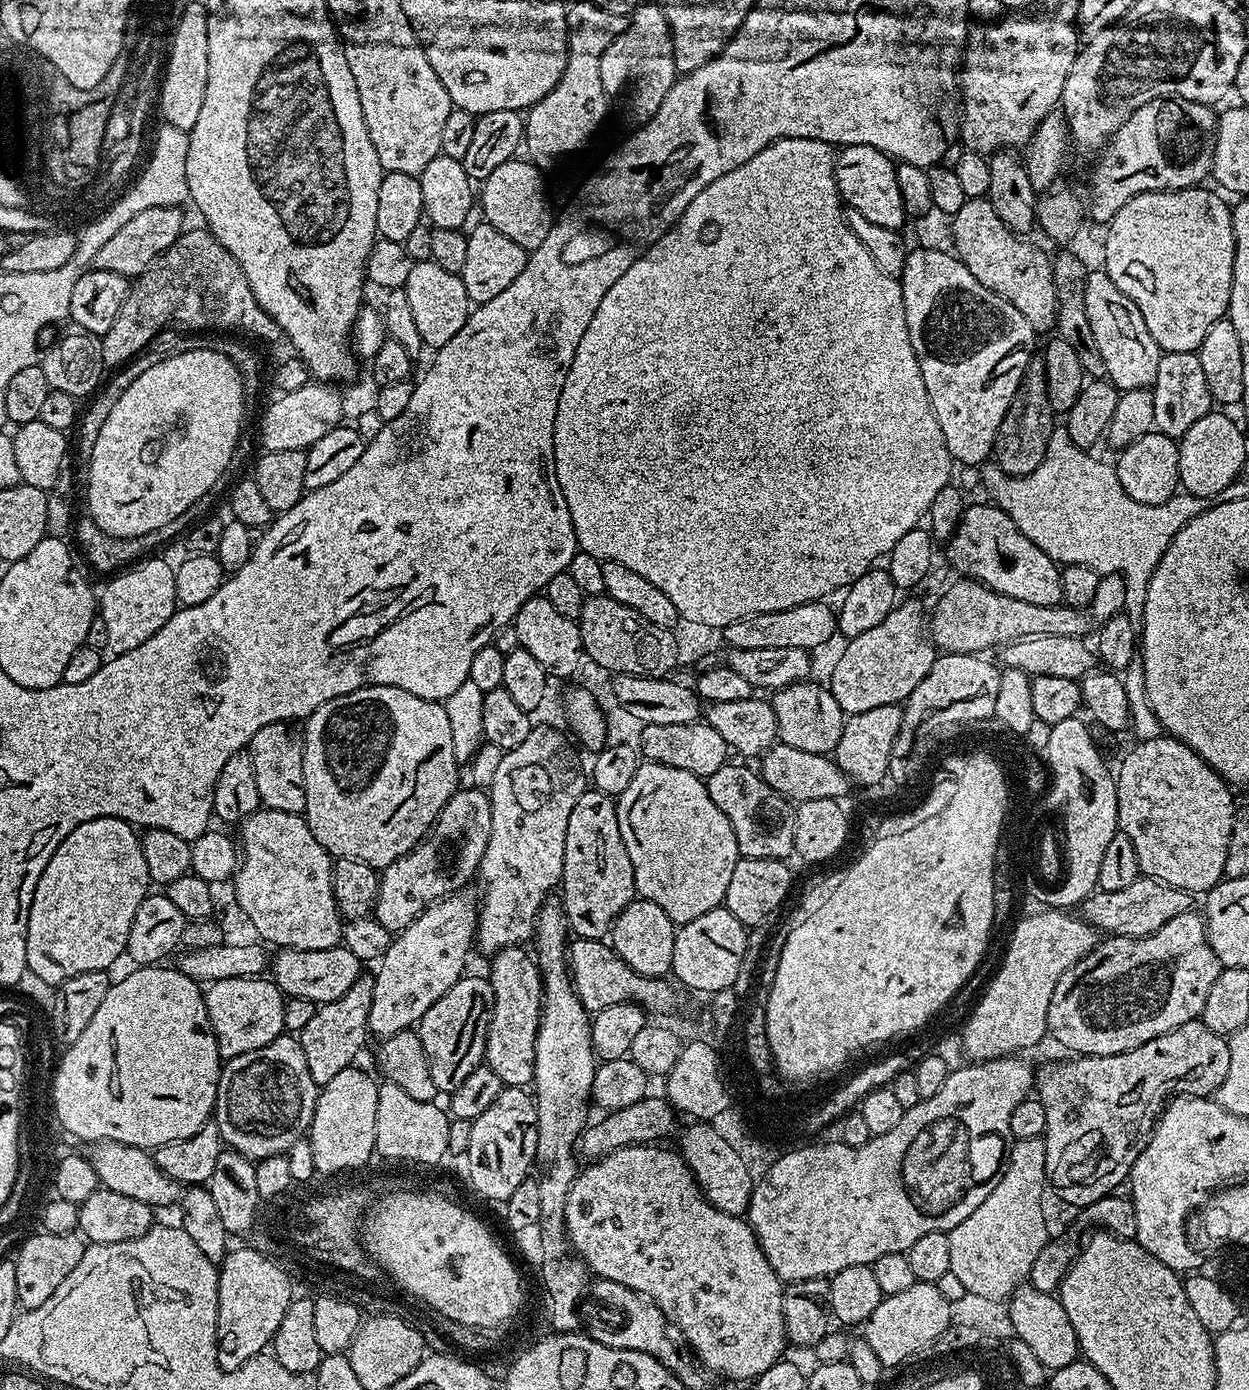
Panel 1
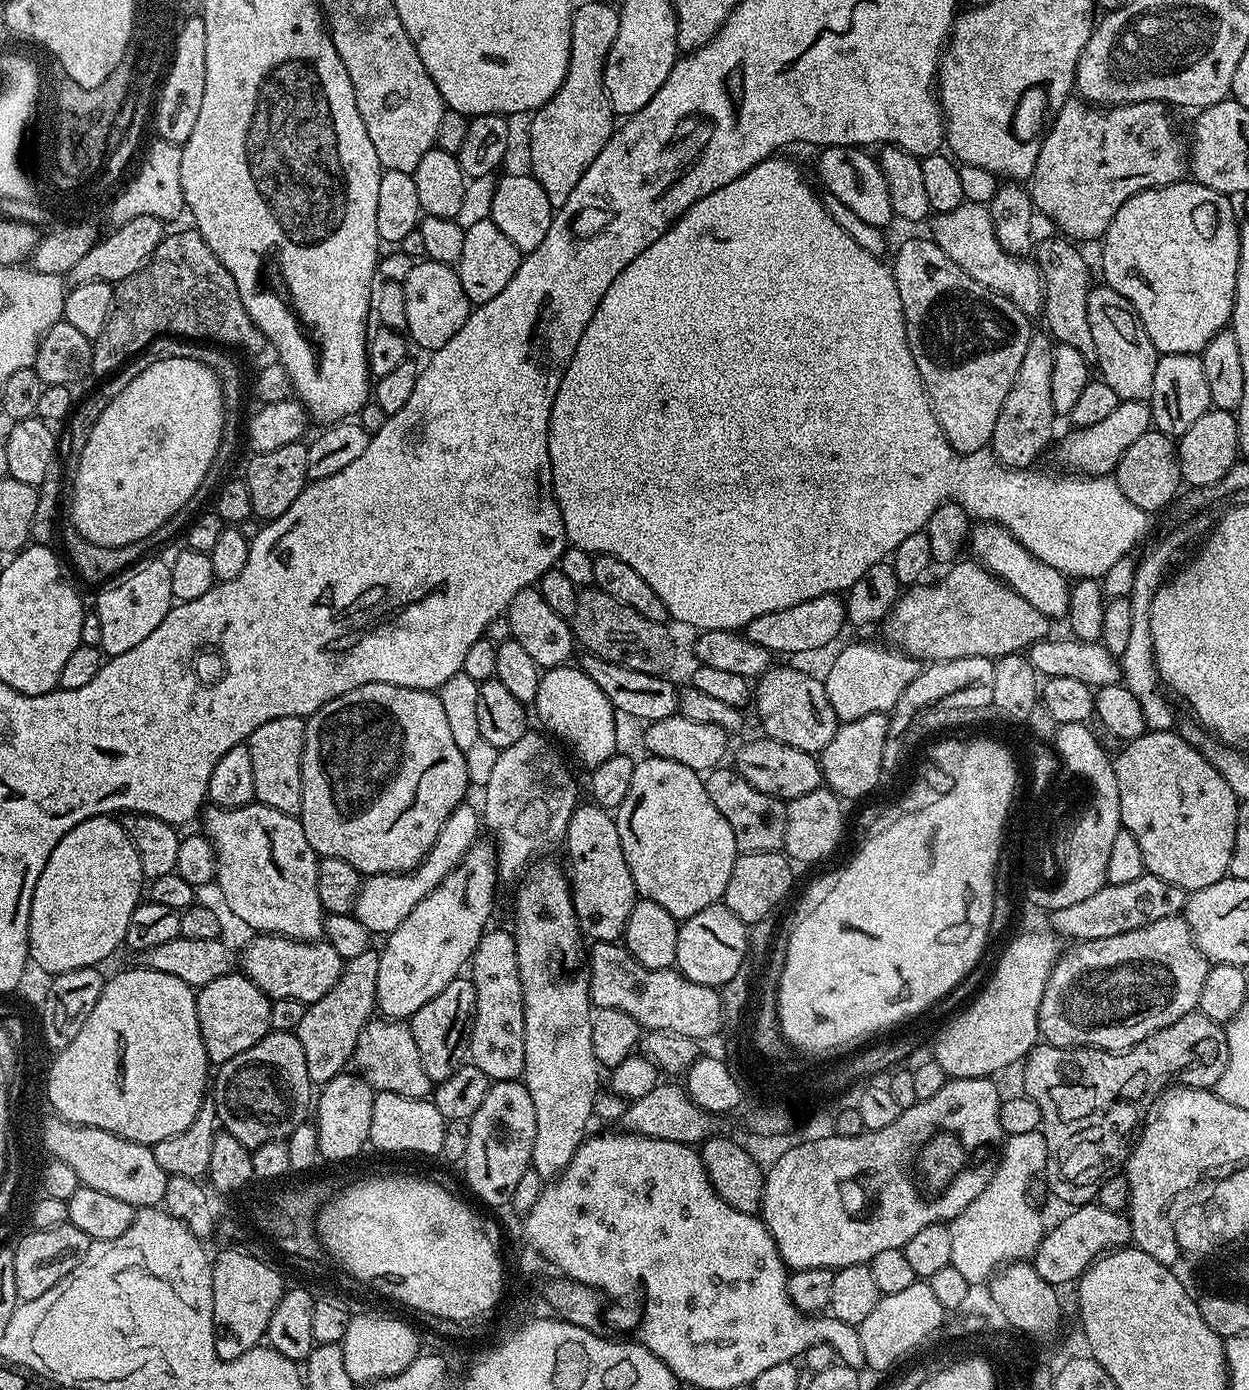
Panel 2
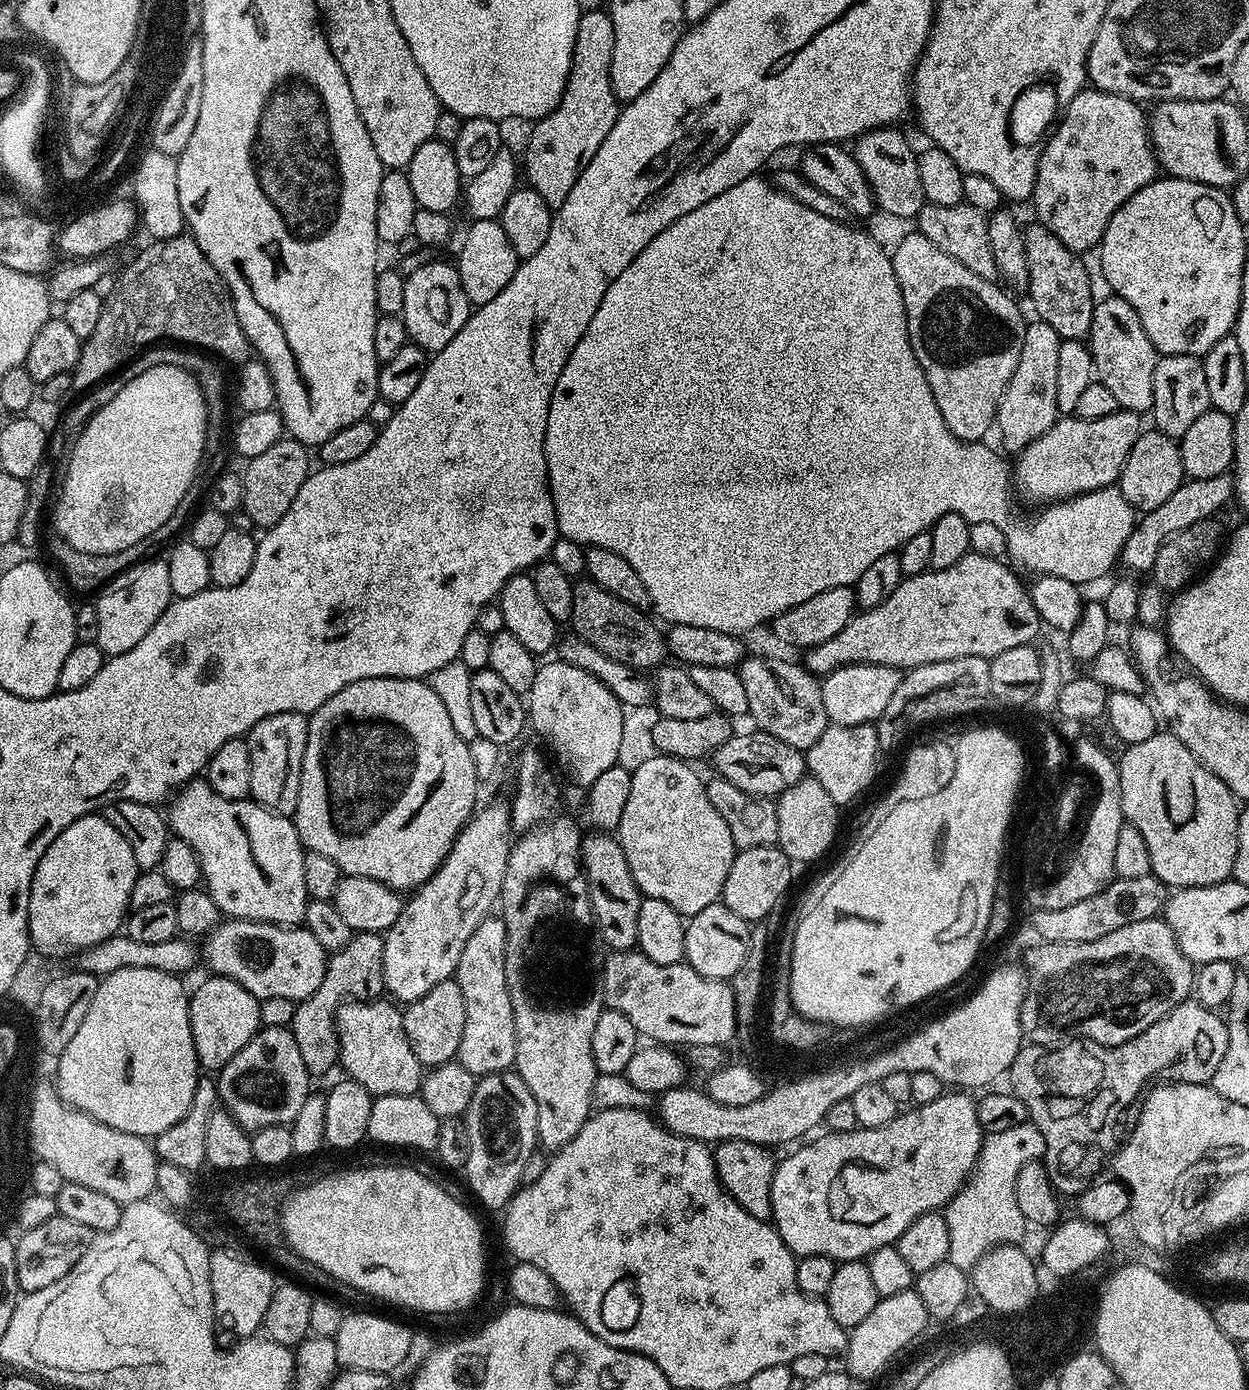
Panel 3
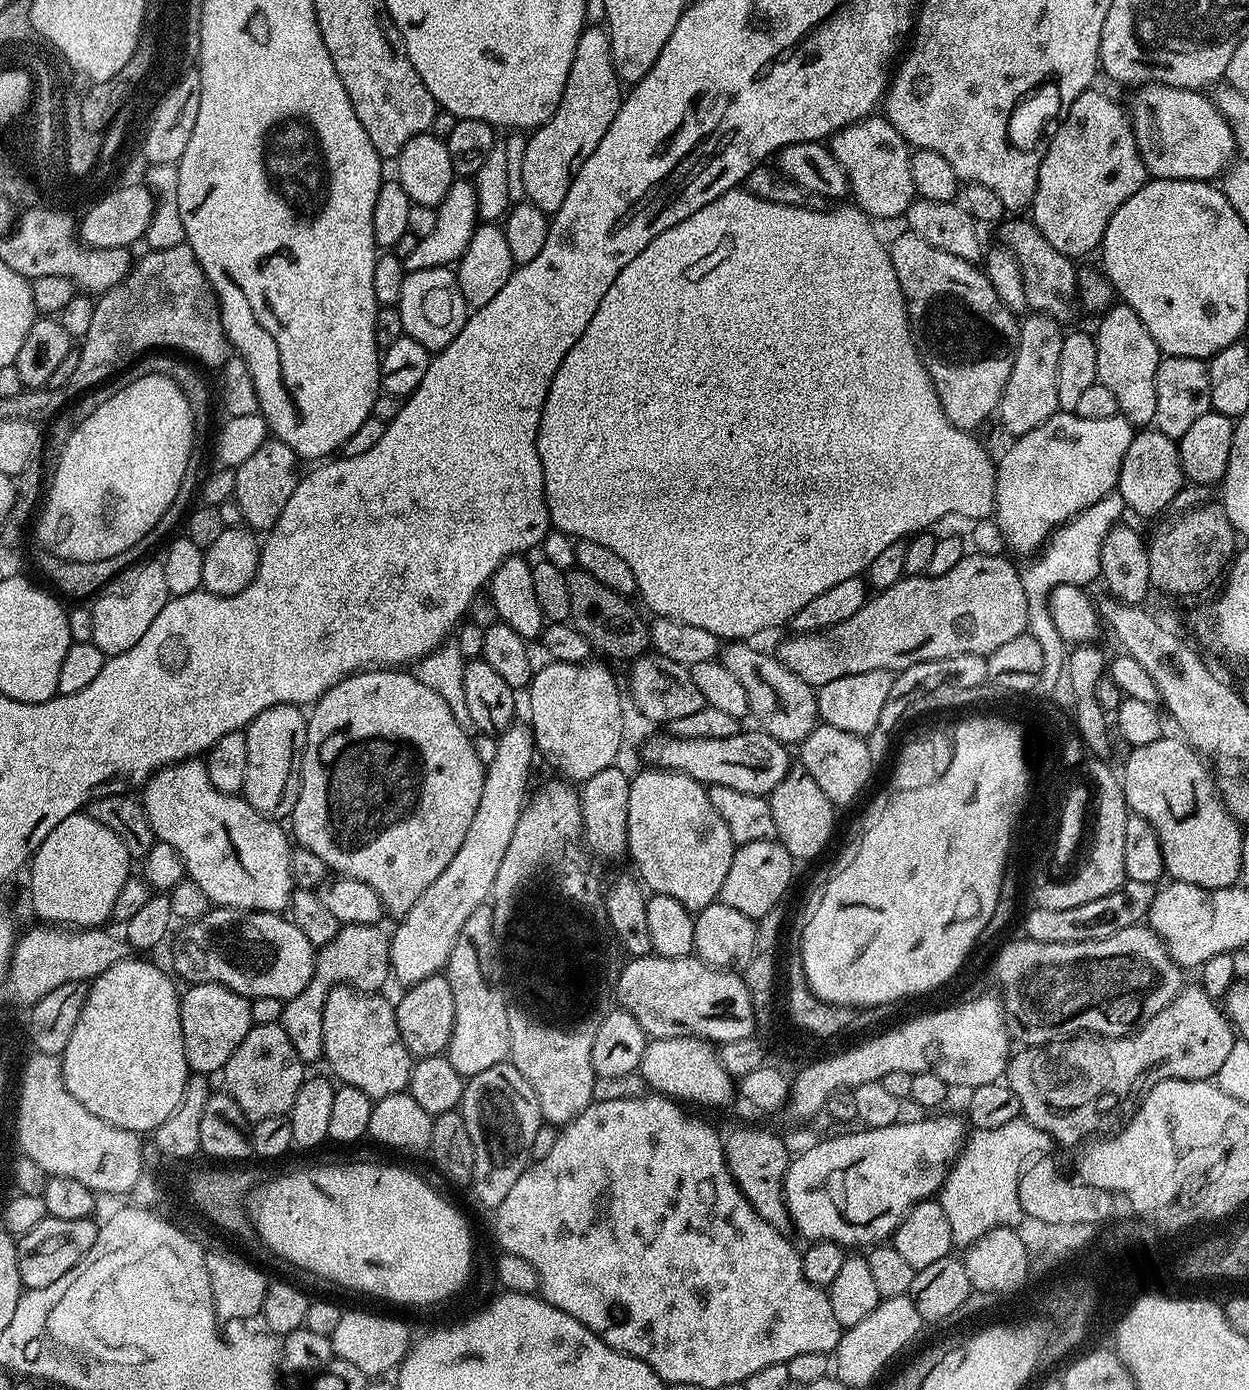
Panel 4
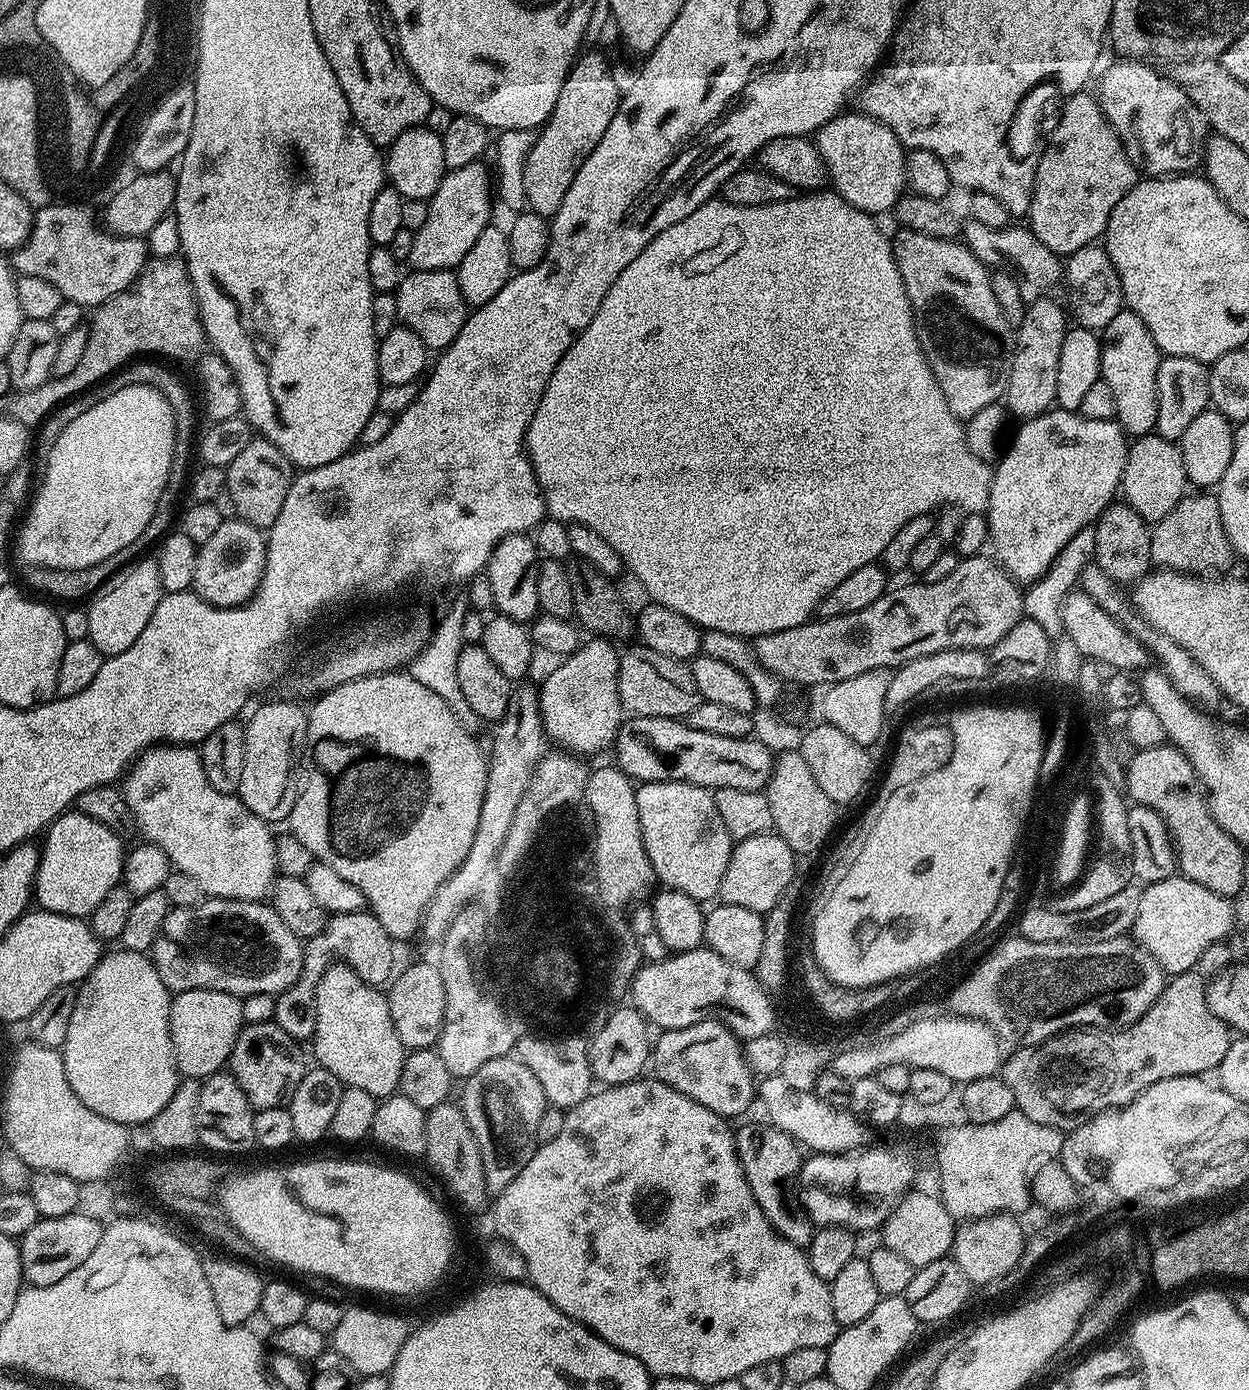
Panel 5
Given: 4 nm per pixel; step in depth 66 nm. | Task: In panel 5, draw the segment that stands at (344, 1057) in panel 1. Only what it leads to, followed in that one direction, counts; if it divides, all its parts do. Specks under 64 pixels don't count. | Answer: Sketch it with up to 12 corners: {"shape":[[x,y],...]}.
{"shape":[[371,910],[329,915],[304,944],[274,1023],[298,1042],[316,1034],[316,991],[334,964],[368,984],[397,971],[392,936]]}

